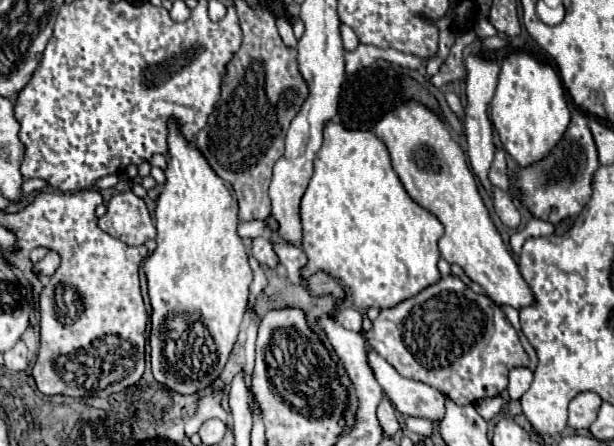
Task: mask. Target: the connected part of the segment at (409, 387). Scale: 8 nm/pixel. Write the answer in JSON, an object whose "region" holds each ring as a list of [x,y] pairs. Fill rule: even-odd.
{"region":[[[375,351],[369,353],[369,365],[375,371],[379,385],[385,395],[391,399],[395,409],[405,417],[425,417],[433,423],[439,423],[445,417],[445,397],[439,389],[407,379],[399,375],[383,357]]]}

